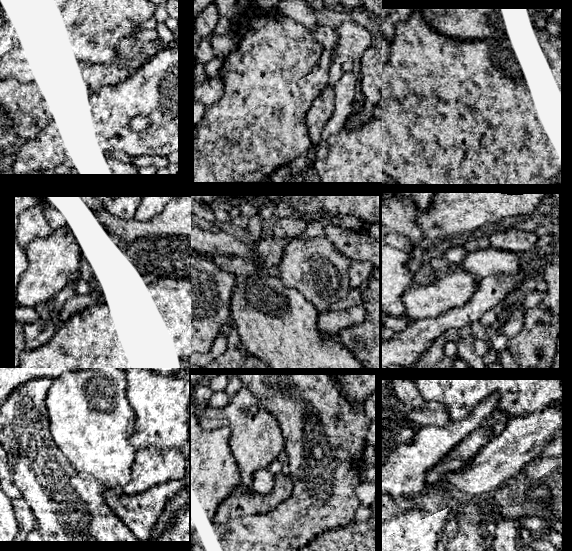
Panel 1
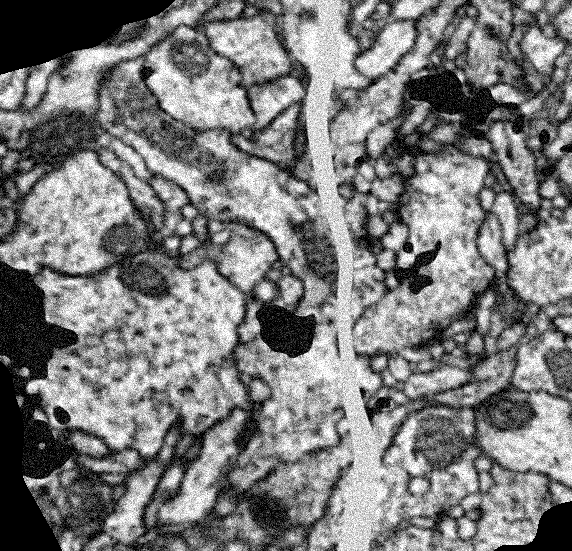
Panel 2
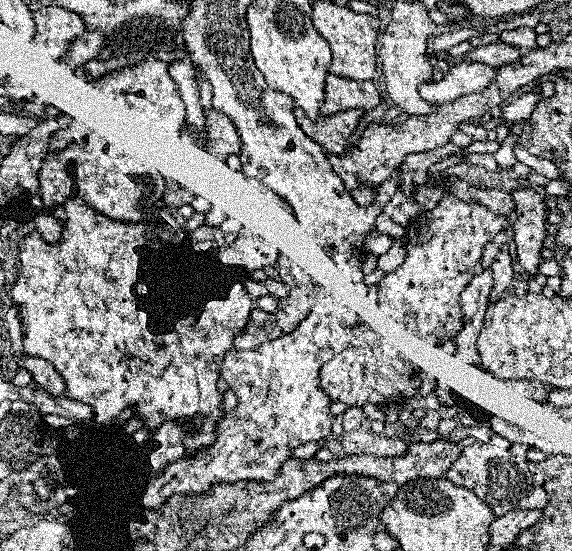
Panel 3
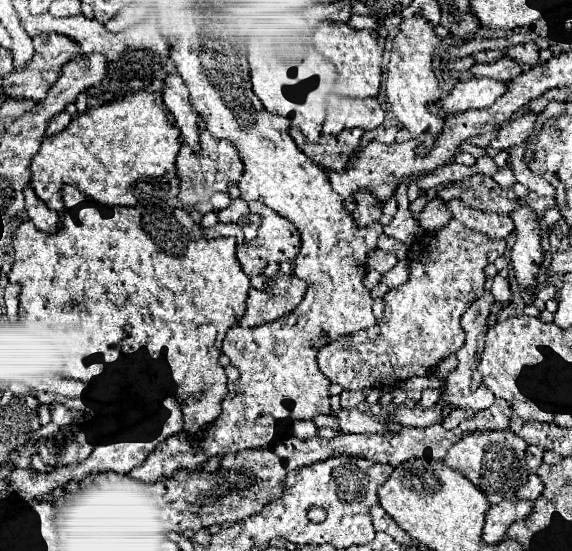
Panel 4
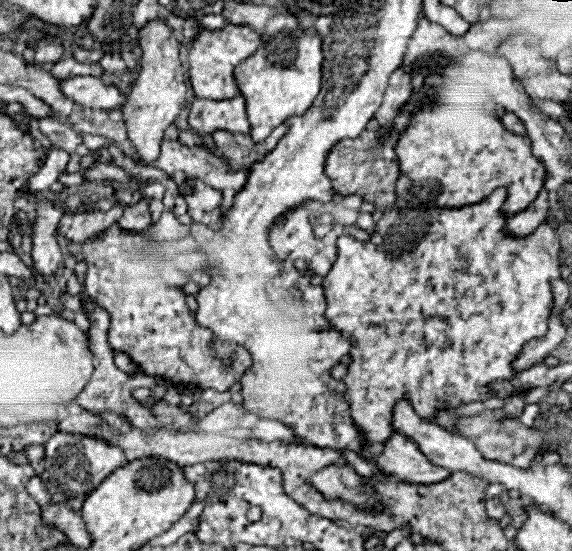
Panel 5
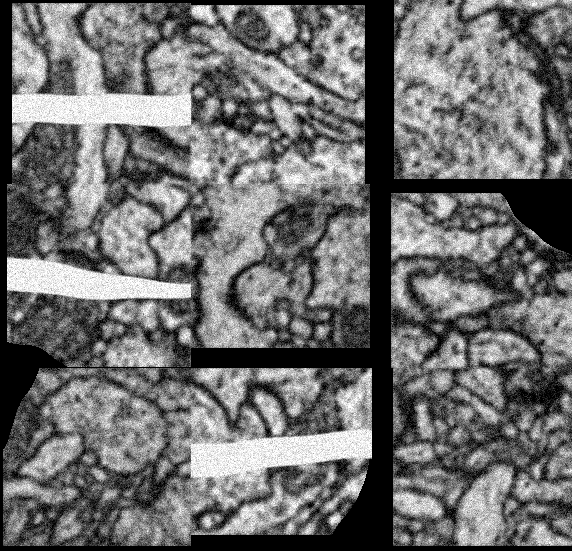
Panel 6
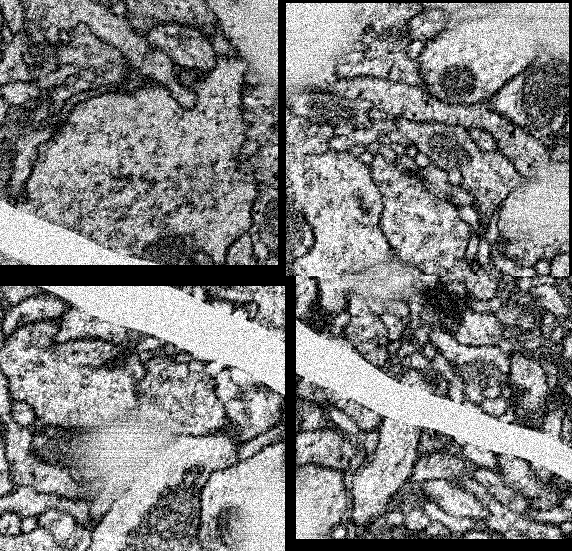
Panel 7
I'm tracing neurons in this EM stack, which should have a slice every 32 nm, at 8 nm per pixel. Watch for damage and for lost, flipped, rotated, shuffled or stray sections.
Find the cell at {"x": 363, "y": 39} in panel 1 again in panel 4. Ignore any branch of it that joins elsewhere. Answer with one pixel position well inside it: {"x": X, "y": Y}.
{"x": 526, "y": 256}

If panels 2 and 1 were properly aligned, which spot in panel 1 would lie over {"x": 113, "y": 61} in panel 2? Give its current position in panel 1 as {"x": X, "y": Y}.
{"x": 29, "y": 370}

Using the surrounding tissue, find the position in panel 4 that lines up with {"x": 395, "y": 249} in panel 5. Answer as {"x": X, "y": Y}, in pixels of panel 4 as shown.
{"x": 176, "y": 249}

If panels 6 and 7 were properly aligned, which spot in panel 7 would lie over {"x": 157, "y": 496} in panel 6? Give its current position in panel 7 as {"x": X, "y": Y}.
{"x": 468, "y": 253}

